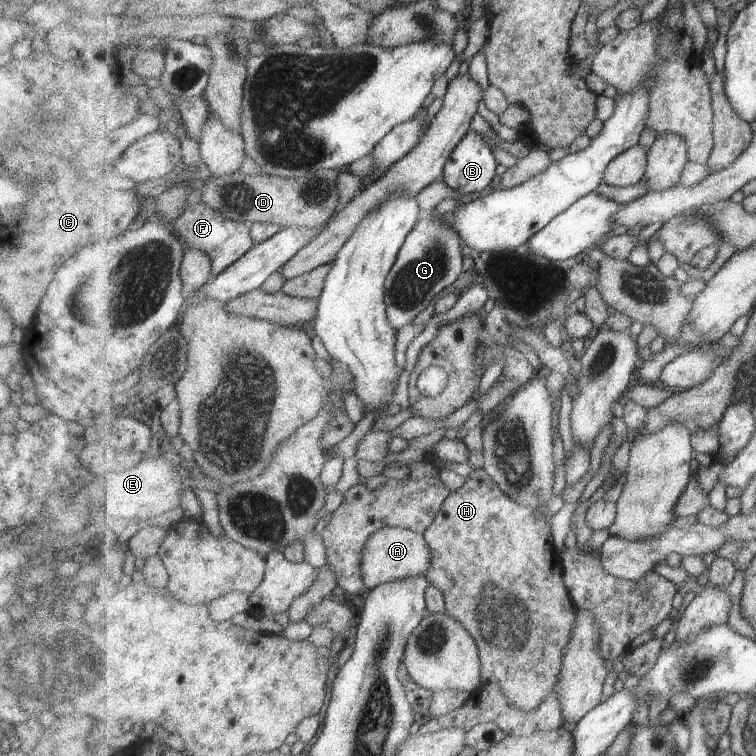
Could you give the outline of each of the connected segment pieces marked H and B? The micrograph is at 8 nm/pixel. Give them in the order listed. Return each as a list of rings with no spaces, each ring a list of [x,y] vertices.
[[[475,469],[465,478],[464,485],[447,498],[442,511],[436,517],[435,523],[424,533],[426,542],[434,553],[434,560],[427,572],[426,578],[431,585],[442,590],[446,596],[446,614],[463,624],[463,627],[474,637],[480,651],[482,661],[483,683],[498,683],[505,692],[509,703],[520,710],[530,712],[541,707],[541,704],[552,694],[560,682],[563,662],[568,652],[571,634],[578,620],[577,607],[571,599],[570,590],[564,582],[564,571],[560,553],[553,546],[553,528],[550,522],[540,517],[535,508],[524,506],[512,497],[503,493],[497,482],[484,469]]]
[[[471,130],[466,135],[466,138],[462,141],[462,143],[458,145],[458,148],[452,153],[450,162],[446,165],[443,180],[451,189],[458,191],[459,193],[481,193],[487,188],[490,188],[490,185],[498,180],[495,176],[495,174],[497,174],[497,166],[499,166],[499,162],[497,162],[497,158],[495,158],[493,148],[489,146],[489,142],[485,140],[483,135],[477,134],[477,132],[473,132],[473,130]]]

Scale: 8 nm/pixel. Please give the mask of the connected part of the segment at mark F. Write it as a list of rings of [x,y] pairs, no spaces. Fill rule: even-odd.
[[[202,202],[187,208],[187,211],[173,223],[177,235],[188,245],[188,249],[204,251],[211,258],[213,276],[220,276],[229,266],[232,266],[256,246],[249,226],[249,223],[228,220],[217,210]]]

